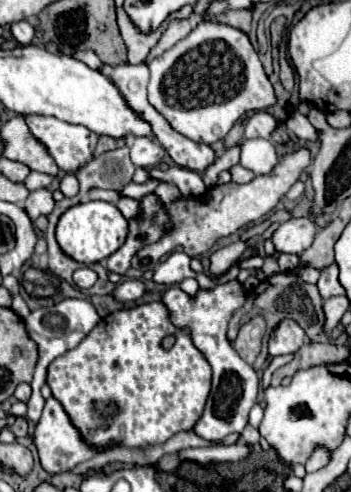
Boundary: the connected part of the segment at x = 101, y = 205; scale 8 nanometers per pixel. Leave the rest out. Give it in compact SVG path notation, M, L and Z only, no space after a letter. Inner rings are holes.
M88 201L70 207L56 225L56 239L66 255L80 263L98 263L110 257L124 243L128 233L128 221L120 209L108 201Z

